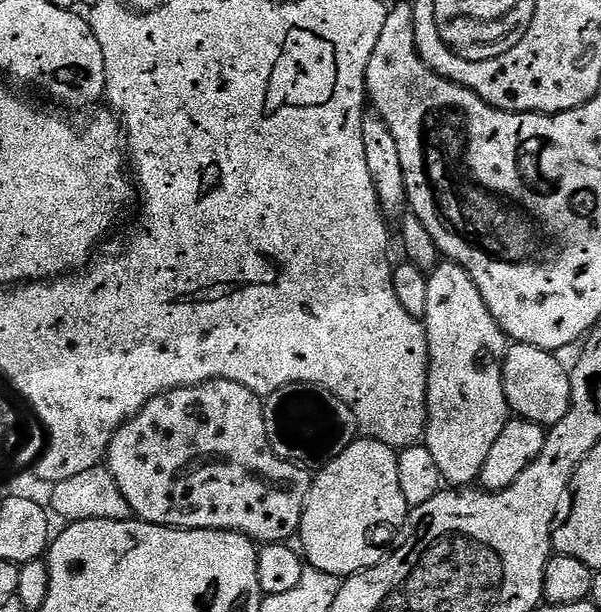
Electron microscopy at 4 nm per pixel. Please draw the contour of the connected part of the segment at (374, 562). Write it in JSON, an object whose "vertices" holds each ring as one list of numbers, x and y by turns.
{"vertices":[[360,436,350,443,346,452,315,471,312,487,304,501,298,535,303,561,311,569,343,580,352,574,374,568,400,545,409,529,410,508,406,504,406,496,402,496,401,486,398,485,396,456,397,451,386,444]]}

